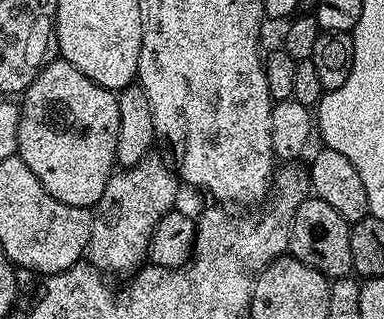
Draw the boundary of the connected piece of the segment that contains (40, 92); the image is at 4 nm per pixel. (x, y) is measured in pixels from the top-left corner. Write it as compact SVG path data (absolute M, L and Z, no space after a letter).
M59 57L26 87L20 106L18 158L36 173L40 185L44 185L56 201L97 208L118 161L116 141L120 133L120 105L117 94L96 85L96 81L84 77L76 65Z

